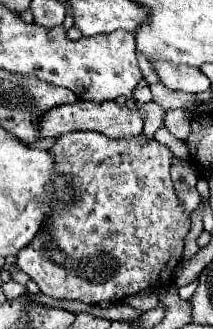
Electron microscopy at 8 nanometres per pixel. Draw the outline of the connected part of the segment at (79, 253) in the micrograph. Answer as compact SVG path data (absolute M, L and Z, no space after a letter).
M73 131L61 135L51 151L63 175L51 183L53 201L45 229L17 255L17 267L39 285L43 295L87 305L119 303L127 295L171 281L191 225L173 189L171 149L155 139L147 141L145 135L109 139L95 131Z

